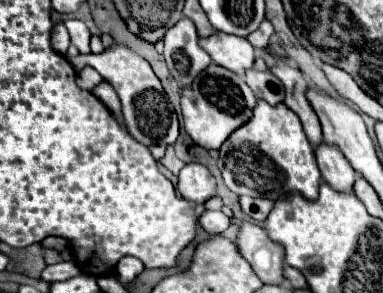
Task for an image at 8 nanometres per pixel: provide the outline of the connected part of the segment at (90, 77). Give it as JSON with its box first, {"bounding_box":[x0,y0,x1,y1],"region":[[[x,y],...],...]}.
{"bounding_box":[78,69,102,91],"region":[[[82,69],[78,73],[78,87],[92,91],[98,83],[102,83],[102,77],[94,69]]]}

